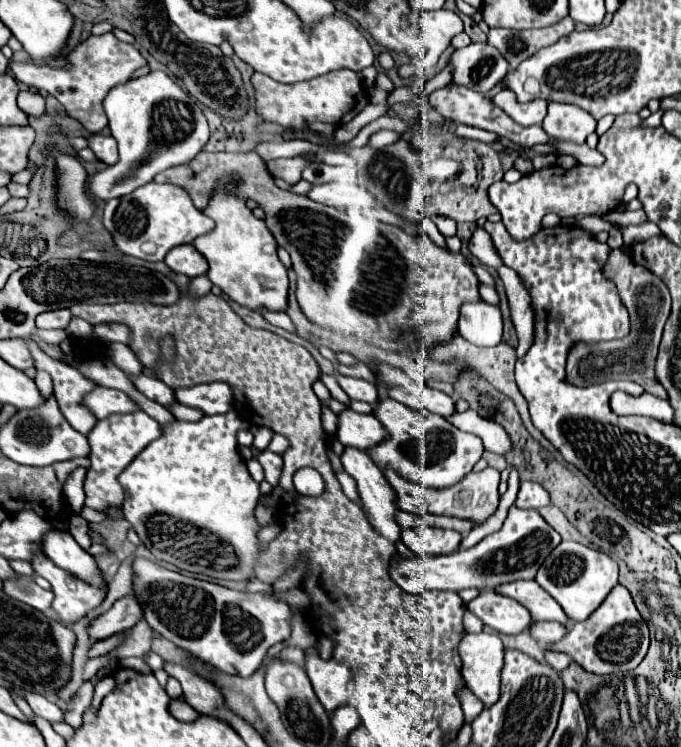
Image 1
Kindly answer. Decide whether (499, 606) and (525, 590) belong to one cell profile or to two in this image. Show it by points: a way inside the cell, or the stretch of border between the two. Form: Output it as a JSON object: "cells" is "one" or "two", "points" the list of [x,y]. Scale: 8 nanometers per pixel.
{"cells":"two","points":[[495,590],[498,594],[515,599],[523,607],[526,607],[531,612],[534,622]]}

